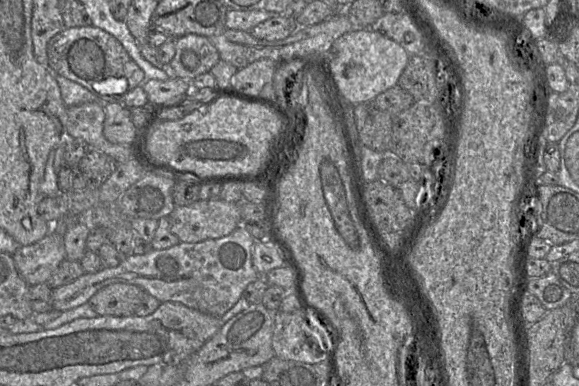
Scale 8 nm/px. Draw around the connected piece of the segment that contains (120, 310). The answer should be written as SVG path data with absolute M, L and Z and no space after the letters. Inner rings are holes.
M115 283L99 290L88 304L99 316L126 317L134 315L145 295L136 285Z

